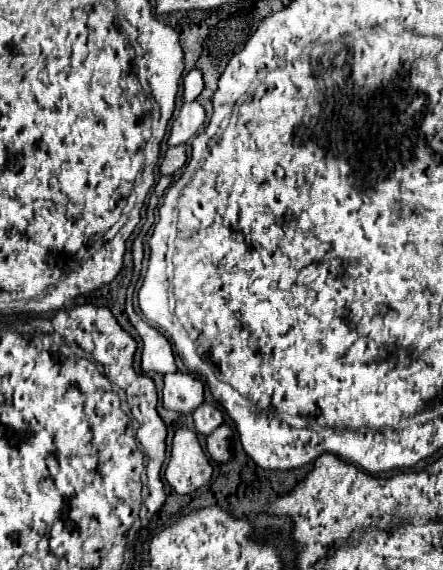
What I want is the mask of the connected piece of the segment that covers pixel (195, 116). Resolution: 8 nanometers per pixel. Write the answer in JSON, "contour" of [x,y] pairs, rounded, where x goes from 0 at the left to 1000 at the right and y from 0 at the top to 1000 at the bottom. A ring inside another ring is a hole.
{"contour":[[[442,175],[438,179],[415,179],[411,189],[406,189],[402,207],[388,214],[379,256],[420,253],[451,228],[460,211],[465,211],[465,196]]]}

